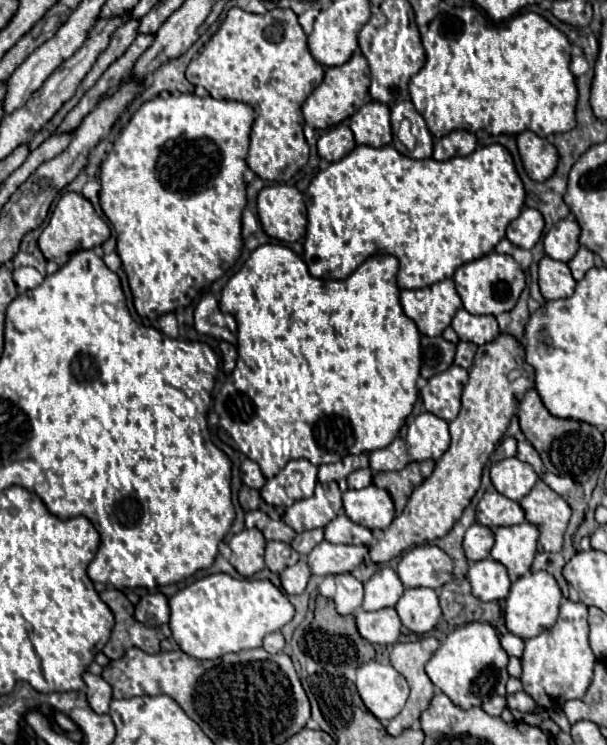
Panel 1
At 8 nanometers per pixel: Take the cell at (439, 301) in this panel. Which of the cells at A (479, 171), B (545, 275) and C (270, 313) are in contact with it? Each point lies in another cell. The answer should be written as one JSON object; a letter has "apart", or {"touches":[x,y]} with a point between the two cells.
{"A":{"touches":[426,286]},"B":"apart","C":{"touches":[408,316]}}

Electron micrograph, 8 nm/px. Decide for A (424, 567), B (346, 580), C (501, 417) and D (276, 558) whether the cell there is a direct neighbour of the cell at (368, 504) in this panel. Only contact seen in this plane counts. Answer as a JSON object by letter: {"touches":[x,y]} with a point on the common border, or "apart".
{"A":"apart","B":"apart","C":{"touches":[389,524]},"D":"apart"}

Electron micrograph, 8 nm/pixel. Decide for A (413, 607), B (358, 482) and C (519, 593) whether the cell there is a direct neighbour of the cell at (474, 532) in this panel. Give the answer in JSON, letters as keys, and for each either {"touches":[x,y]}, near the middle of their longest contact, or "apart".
{"A":"apart","B":"apart","C":"apart"}

